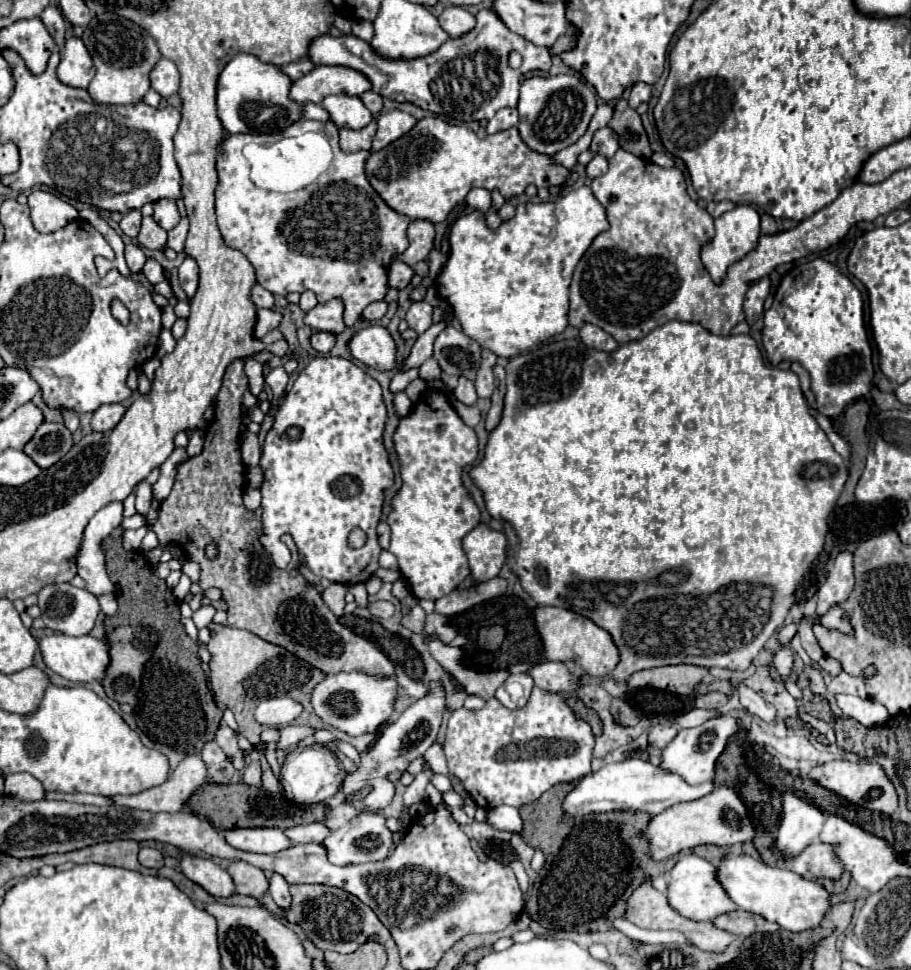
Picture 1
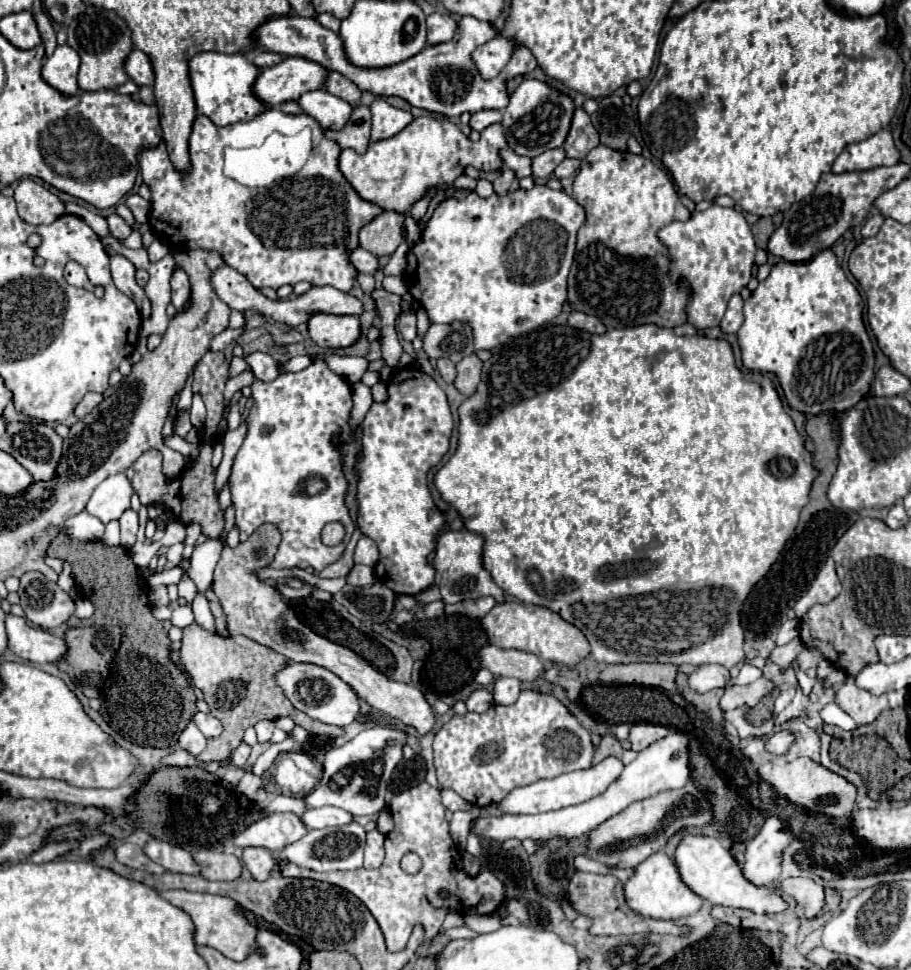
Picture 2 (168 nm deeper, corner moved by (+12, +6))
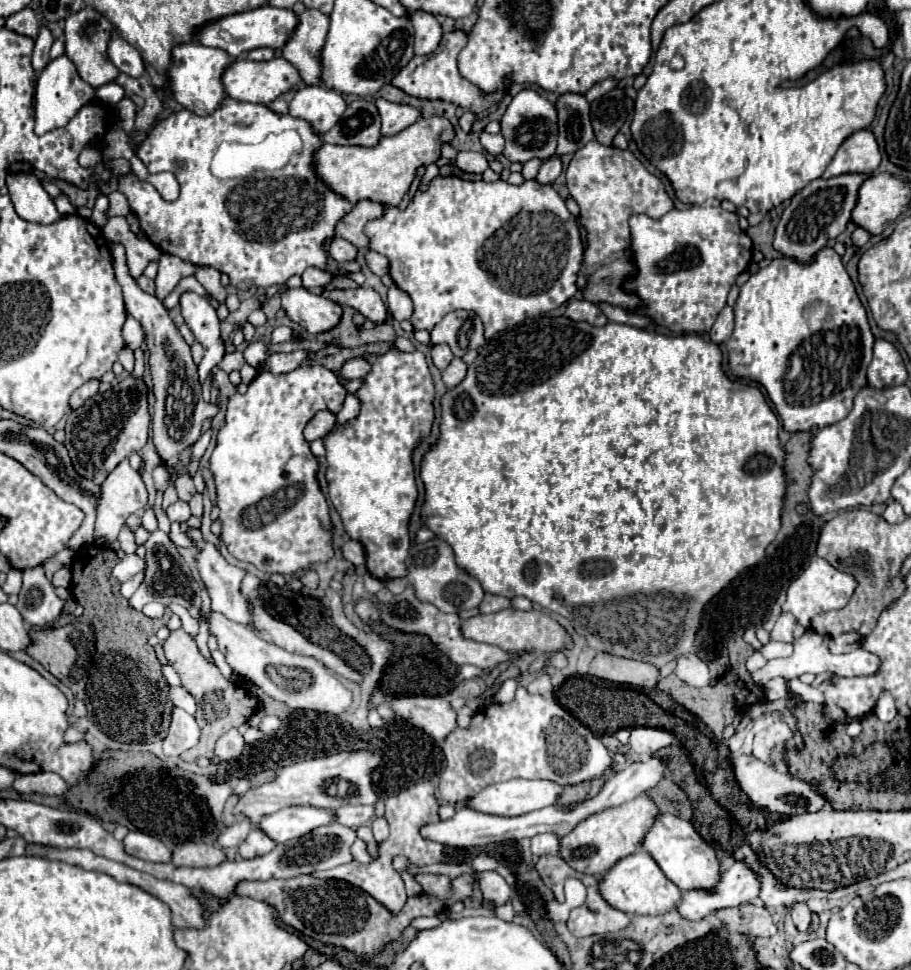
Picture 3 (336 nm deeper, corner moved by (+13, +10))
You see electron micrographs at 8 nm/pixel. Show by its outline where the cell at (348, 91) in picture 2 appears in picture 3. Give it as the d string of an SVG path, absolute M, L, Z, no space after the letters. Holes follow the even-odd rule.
M306 9L300 17L298 29L282 49L282 55L298 69L306 85L322 83L322 45L330 29L330 17L318 9Z

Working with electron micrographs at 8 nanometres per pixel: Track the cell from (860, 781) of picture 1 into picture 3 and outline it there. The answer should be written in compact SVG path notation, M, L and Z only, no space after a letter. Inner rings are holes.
M752 755L734 757L732 763L734 763L734 773L736 773L736 779L738 779L742 791L750 797L752 803L766 807L768 811L782 813L782 815L800 815L800 813L820 811L828 803L828 799L820 791L816 791L814 785L810 785L802 779L796 779L786 771L778 771L772 765L760 761Z

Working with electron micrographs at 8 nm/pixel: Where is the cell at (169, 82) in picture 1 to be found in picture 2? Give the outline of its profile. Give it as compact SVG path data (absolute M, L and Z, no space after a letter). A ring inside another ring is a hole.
M131 49L131 53L125 59L125 71L135 85L139 85L139 87L143 87L143 85L151 87L153 85L155 75L153 75L153 69L151 69L151 61L143 51Z

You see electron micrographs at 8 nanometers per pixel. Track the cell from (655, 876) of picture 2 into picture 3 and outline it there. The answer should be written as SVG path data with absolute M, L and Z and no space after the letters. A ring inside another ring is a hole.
M638 849L634 855L620 859L600 881L600 895L614 907L628 915L658 915L670 913L682 901L682 891L662 873L654 857L644 849Z

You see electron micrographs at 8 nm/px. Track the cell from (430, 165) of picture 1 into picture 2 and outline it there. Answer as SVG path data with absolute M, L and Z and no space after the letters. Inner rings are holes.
M419 117L413 119L413 123L395 137L371 143L367 153L363 155L355 153L353 149L343 149L339 155L339 171L361 199L379 205L381 209L405 213L417 199L425 195L429 187L453 183L467 165L483 171L501 169L499 149L503 149L505 145L507 141L499 123L483 129L479 141L471 141L451 121Z

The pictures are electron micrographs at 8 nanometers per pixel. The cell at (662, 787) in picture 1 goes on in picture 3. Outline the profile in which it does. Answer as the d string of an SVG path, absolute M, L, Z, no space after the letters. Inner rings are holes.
M510 779L482 789L468 801L468 807L490 815L524 815L546 805L554 805L564 791L556 781L546 779Z

